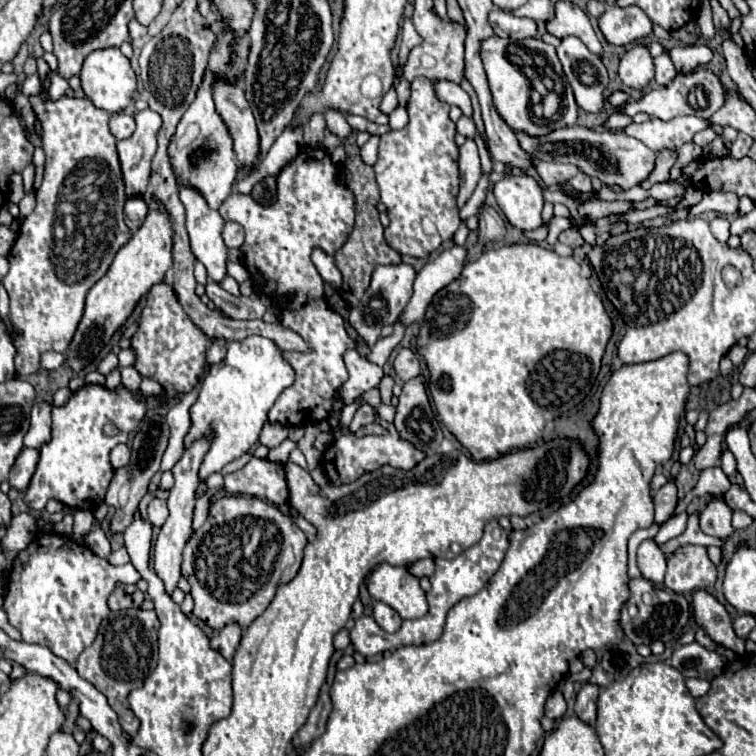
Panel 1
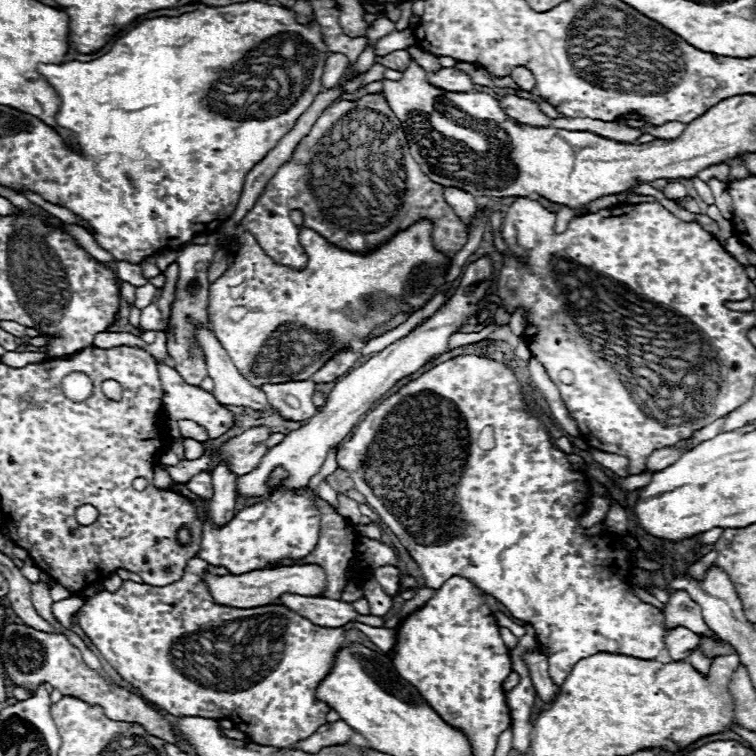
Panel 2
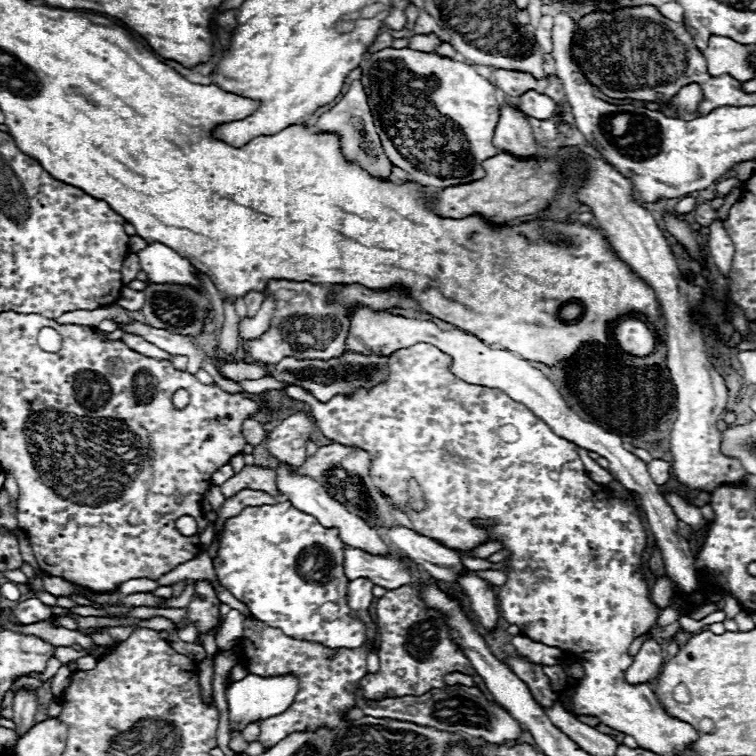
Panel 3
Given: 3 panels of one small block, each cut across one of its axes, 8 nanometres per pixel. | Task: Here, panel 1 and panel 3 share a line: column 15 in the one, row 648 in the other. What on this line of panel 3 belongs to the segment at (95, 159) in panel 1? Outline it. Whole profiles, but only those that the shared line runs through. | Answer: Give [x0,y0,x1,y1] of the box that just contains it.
[240,620,368,746]

